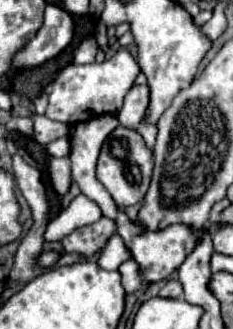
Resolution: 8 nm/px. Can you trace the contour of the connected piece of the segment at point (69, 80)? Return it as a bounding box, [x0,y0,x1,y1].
[46,48,140,124]

